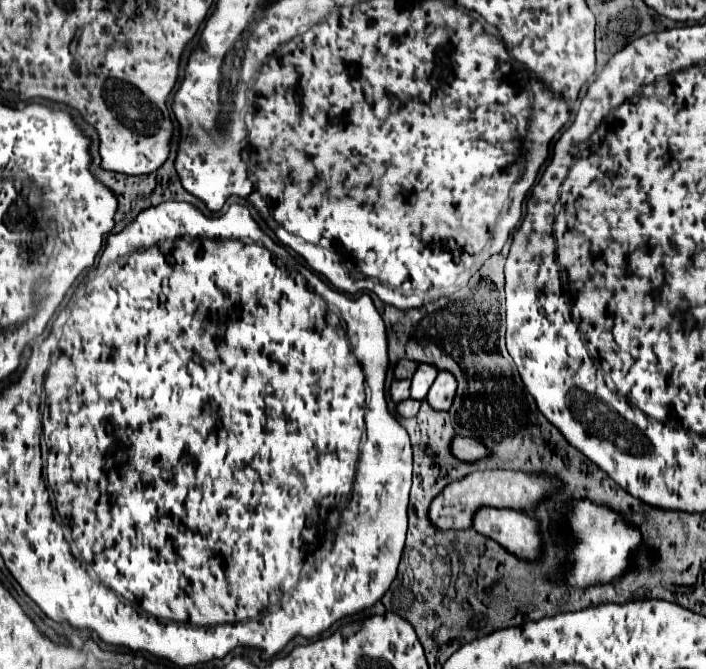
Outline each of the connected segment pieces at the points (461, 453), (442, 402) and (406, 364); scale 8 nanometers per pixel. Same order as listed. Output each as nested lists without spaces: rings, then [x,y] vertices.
[[[455,436],[451,440],[451,454],[455,454],[455,458],[461,458],[463,462],[475,462],[479,458],[485,458],[489,454],[489,450],[485,450],[483,444],[475,442],[473,438]]]
[[[439,372],[435,382],[431,384],[431,390],[427,394],[427,402],[433,410],[449,410],[453,396],[455,396],[457,382],[449,372]]]
[[[399,360],[399,362],[395,364],[395,368],[393,368],[393,376],[395,376],[397,380],[401,380],[401,378],[411,378],[413,372],[415,372],[415,368],[417,368],[415,362],[411,362],[411,360]]]

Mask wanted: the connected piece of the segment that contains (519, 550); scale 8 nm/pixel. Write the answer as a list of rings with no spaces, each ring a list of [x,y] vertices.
[[[481,506],[475,512],[473,528],[483,536],[493,538],[519,558],[533,560],[539,554],[541,536],[537,522],[517,510]]]

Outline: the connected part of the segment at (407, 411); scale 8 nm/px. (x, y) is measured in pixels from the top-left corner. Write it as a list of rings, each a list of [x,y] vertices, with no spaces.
[[[413,398],[403,400],[401,404],[397,404],[397,414],[403,418],[413,418],[419,412],[419,406],[421,406],[419,400],[413,400]]]

